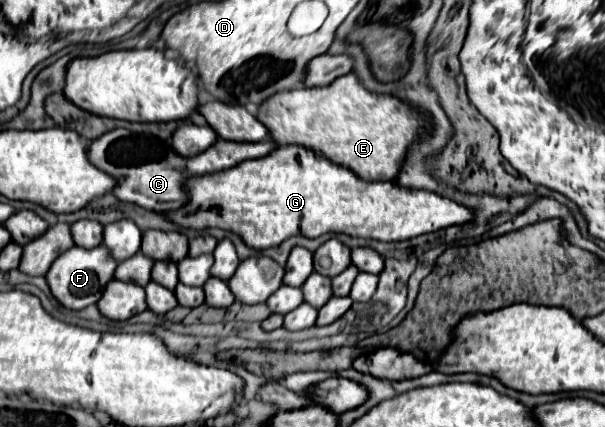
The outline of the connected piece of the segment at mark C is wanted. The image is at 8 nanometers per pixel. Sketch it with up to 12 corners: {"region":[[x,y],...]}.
{"region":[[106,132],[90,162],[116,198],[152,212],[188,204],[186,180],[262,158],[278,144],[218,140],[184,158],[168,140]]}

